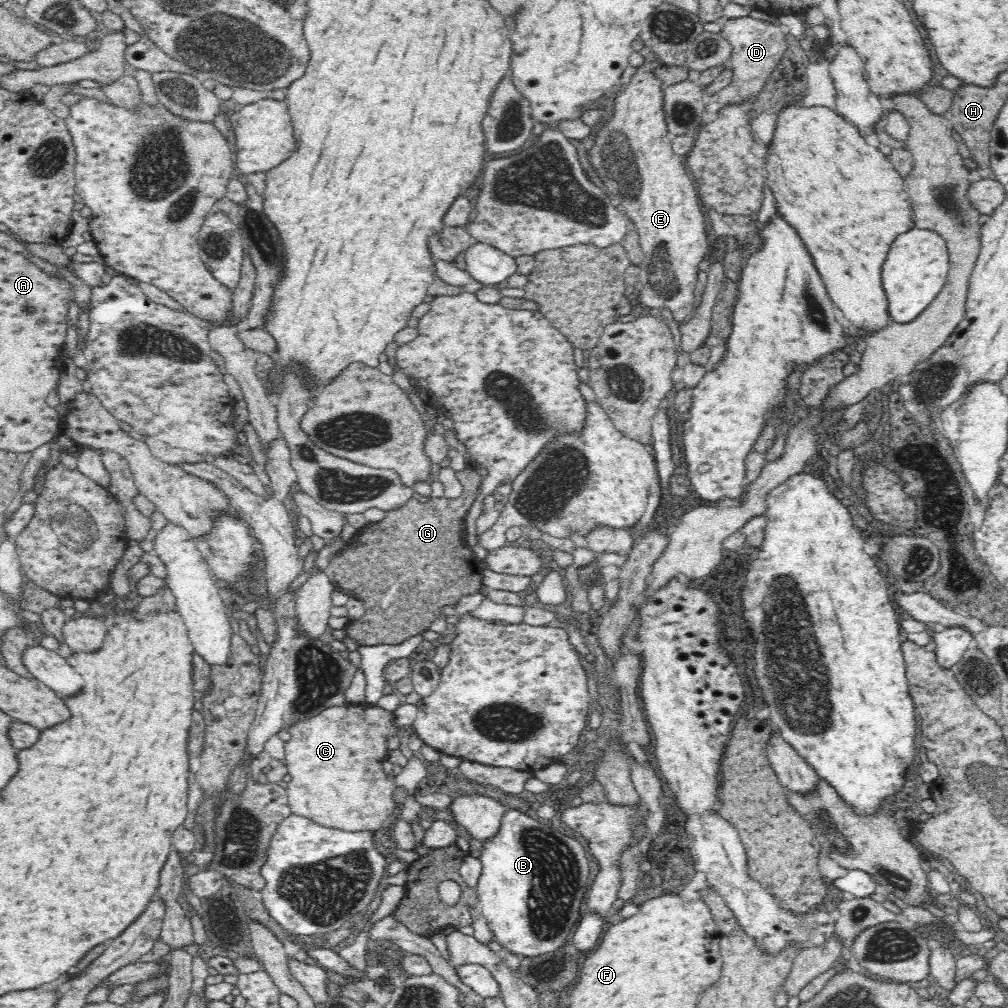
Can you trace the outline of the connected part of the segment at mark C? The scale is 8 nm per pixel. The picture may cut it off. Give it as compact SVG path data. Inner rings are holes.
M365 702L328 706L314 716L290 724L286 731L291 738L284 742L282 761L291 776L285 788L291 813L308 817L319 826L344 832L368 831L376 834L386 828L387 823L397 814L397 804L392 801L392 792L397 787L394 776L384 772L382 767L389 752L389 740L399 740L398 726L394 724L394 719L395 714L392 711Z

